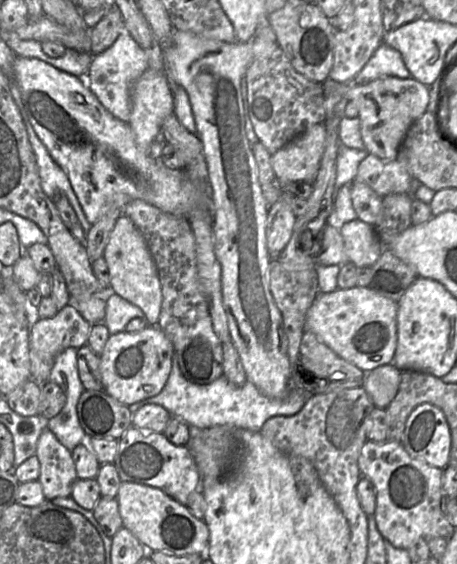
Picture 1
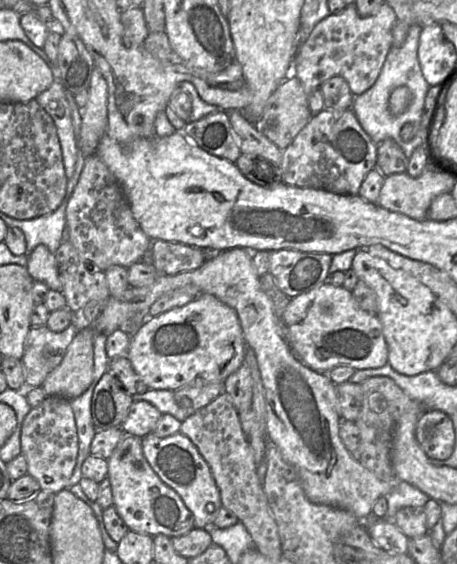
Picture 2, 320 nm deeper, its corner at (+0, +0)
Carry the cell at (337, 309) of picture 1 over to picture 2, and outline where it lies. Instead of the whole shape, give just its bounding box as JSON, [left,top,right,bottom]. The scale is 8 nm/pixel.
[282,282,388,374]

